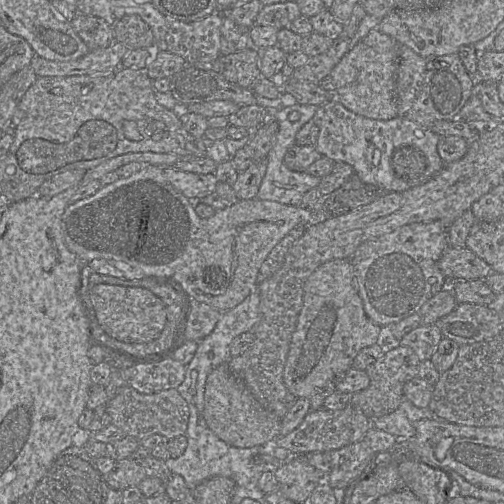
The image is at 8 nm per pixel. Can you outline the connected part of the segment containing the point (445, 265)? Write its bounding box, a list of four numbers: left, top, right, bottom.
[438,246,492,281]

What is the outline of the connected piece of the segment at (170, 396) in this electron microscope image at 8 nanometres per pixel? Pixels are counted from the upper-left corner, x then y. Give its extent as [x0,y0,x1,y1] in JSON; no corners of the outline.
[105,385,189,440]

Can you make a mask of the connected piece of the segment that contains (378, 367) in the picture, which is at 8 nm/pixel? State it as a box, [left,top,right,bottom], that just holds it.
[350,344,419,419]

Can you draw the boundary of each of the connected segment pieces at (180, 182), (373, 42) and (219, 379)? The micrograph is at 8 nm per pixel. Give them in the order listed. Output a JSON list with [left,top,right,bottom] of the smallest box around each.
[[163,167,218,199],[331,29,398,119],[203,362,282,448]]

